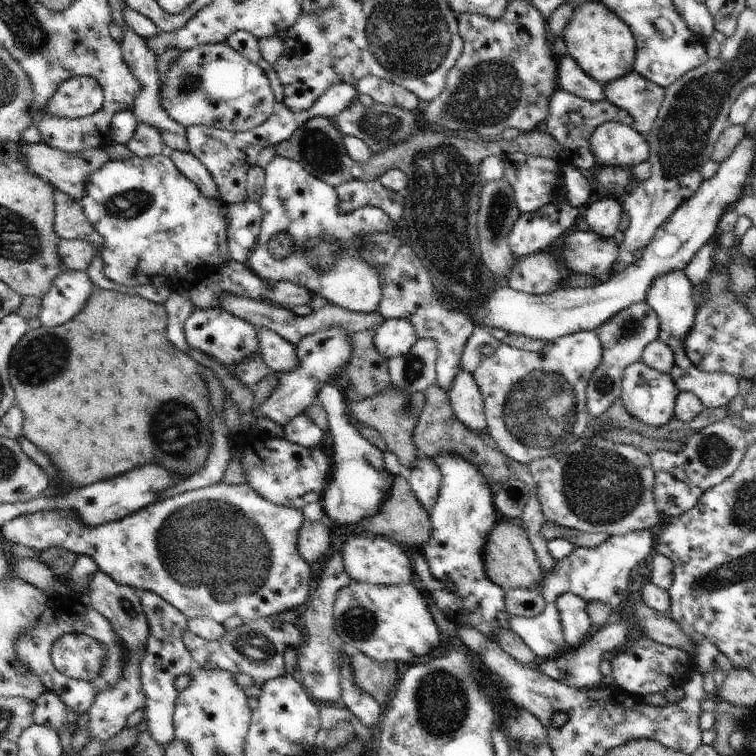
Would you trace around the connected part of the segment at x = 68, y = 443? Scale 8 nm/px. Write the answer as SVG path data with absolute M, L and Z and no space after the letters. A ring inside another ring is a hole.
M95 285L86 299L84 308L66 324L55 327L41 326L30 329L18 342L10 355L9 379L14 389L15 404L24 412L23 434L30 442L48 452L50 458L58 464L64 480L60 483L72 484L81 489L88 484L114 478L118 474L130 472L136 466L144 466L148 458L156 464L166 466L168 470L178 470L183 475L192 474L204 466L209 458L213 430L211 429L212 407L209 401L209 389L204 381L205 368L189 354L181 353L166 340L167 312L164 305L146 300L140 295L127 295L118 291L100 288Z

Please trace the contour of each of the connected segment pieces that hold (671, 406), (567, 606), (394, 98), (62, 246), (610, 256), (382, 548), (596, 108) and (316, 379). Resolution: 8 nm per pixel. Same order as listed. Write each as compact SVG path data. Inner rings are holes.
M640 360L626 368L622 379L620 398L632 416L647 425L661 427L675 418L675 404L679 394L680 390L674 384L670 373L658 372Z
M568 592L558 598L556 606L560 611L565 642L570 648L576 648L590 636L588 632L593 626L586 609L587 602Z
M374 75L361 78L355 87L359 94L368 94L376 103L399 106L409 111L416 110L418 102L420 102L418 96L406 90L406 87Z
M61 239L57 253L62 272L85 271L97 250L98 244L76 239Z
M592 229L569 232L560 259L567 262L571 274L610 275L617 266L619 245L614 237L601 237Z
M378 535L372 538L357 537L342 545L340 554L343 556L344 568L354 581L388 586L412 583L415 574L412 557L405 549L393 544L387 538Z
M559 88L551 98L550 117L544 122L543 131L552 135L566 155L567 161L572 162L577 169L596 169L598 166L591 150L591 136L599 125L608 121L618 121L628 126L635 122L627 110L612 104L606 97L601 101L592 102Z
M331 328L305 336L295 345L299 366L289 373L278 373L277 389L263 401L256 414L251 409L252 416L263 415L284 427L307 406L317 402L317 390L320 385L331 382L331 376L350 360L352 349L349 336L351 334L344 329Z

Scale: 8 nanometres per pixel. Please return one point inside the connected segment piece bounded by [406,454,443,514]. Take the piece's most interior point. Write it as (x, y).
(425, 478)

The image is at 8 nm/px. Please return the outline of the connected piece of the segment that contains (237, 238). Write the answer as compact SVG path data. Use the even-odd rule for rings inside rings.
M249 199L225 204L229 208L229 251L231 259L247 263L258 242L263 212L260 204Z

